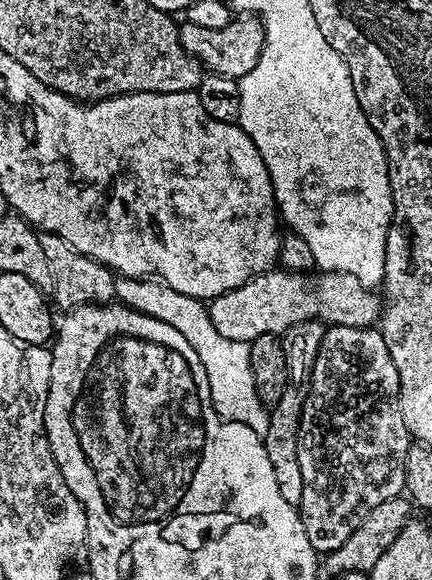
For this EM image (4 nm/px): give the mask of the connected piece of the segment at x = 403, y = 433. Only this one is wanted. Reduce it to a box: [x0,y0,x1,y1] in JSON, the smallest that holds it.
[297,326,412,555]

